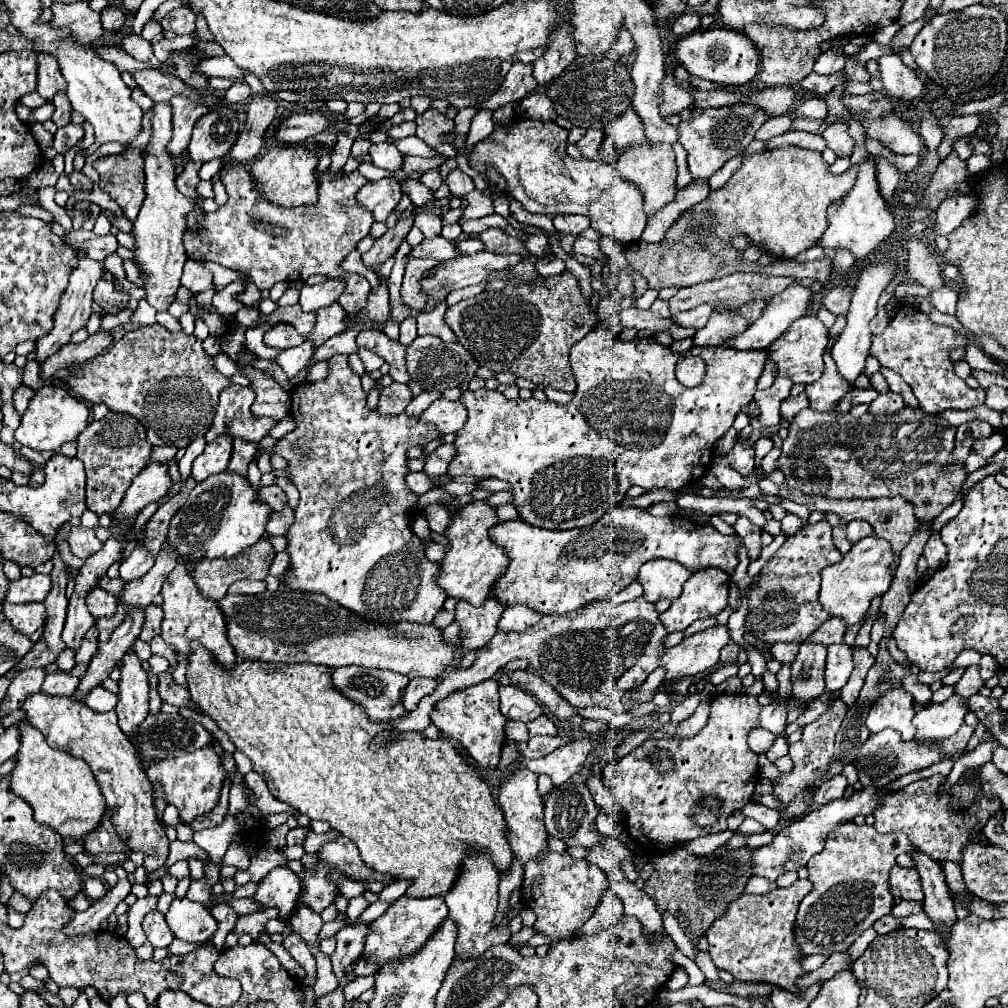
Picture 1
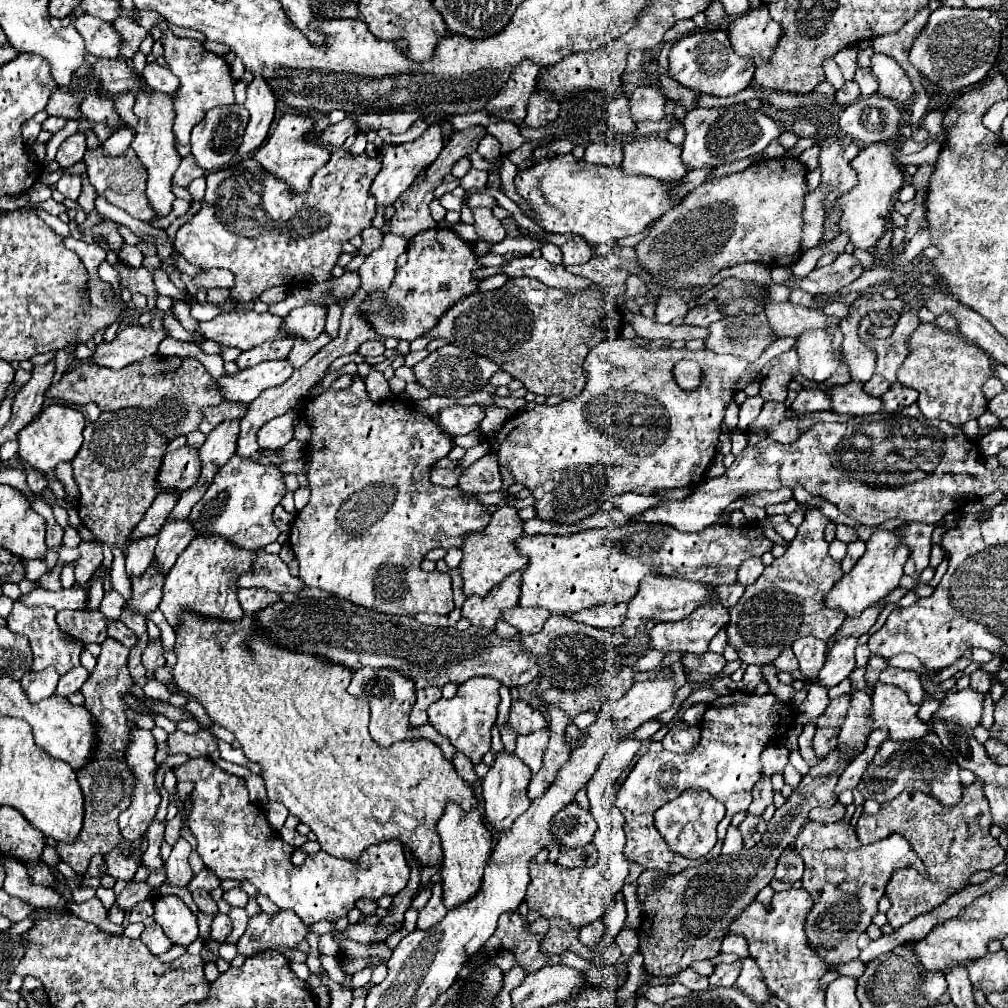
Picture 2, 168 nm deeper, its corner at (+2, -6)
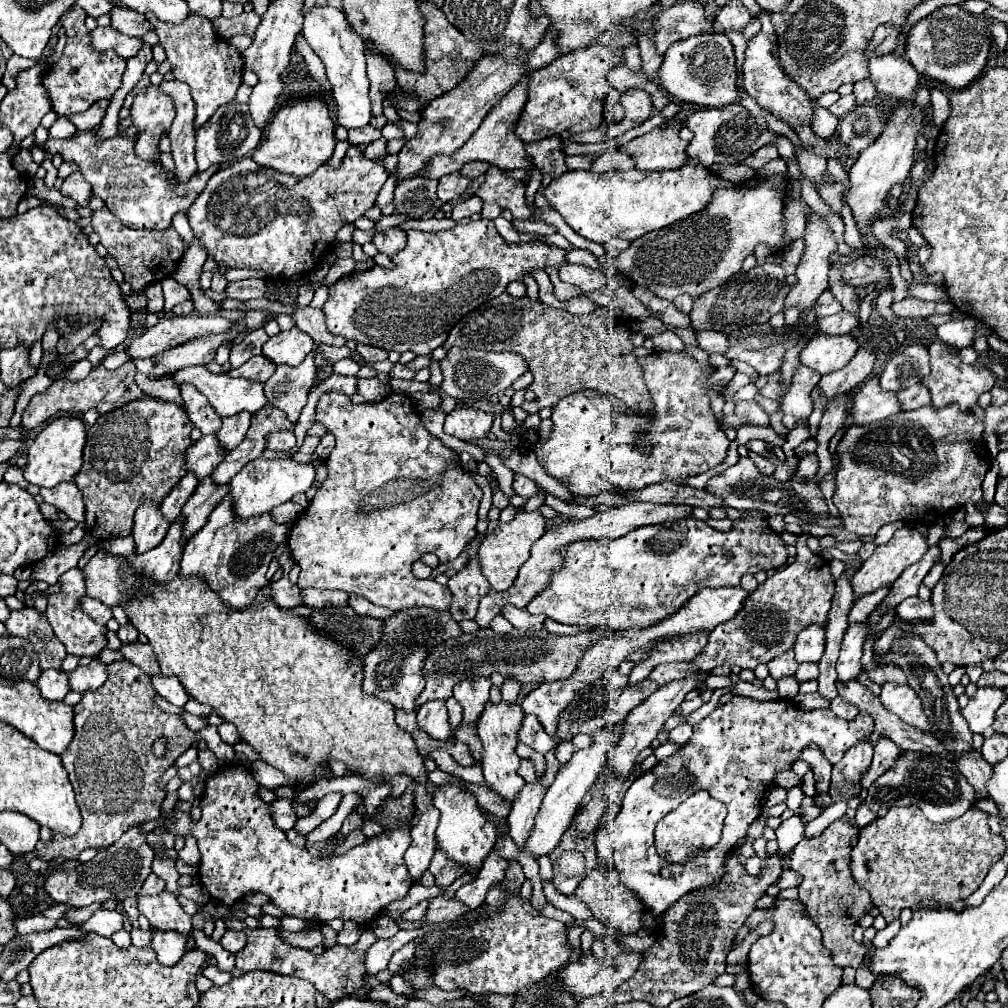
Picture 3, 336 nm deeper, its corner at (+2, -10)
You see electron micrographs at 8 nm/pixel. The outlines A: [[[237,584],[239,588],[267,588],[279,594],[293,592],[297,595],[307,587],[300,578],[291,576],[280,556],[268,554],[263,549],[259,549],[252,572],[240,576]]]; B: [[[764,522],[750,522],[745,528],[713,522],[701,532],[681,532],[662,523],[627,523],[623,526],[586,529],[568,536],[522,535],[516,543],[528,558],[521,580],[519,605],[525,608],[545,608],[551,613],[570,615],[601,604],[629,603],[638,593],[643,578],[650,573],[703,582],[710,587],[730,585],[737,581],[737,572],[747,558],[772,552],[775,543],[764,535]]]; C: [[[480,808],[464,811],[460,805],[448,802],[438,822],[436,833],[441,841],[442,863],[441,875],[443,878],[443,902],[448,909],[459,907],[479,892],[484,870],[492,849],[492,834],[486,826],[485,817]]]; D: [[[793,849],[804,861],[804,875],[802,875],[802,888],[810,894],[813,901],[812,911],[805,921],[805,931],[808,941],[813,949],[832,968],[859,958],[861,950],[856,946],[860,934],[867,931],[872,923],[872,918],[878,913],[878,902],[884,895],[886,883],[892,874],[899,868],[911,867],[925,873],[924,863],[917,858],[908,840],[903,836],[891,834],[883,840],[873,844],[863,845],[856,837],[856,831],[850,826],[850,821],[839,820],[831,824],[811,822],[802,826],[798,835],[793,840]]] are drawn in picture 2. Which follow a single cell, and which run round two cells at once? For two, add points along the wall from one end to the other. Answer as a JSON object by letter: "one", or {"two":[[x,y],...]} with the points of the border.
{"A":"one","B":"one","C":"one","D":"one"}

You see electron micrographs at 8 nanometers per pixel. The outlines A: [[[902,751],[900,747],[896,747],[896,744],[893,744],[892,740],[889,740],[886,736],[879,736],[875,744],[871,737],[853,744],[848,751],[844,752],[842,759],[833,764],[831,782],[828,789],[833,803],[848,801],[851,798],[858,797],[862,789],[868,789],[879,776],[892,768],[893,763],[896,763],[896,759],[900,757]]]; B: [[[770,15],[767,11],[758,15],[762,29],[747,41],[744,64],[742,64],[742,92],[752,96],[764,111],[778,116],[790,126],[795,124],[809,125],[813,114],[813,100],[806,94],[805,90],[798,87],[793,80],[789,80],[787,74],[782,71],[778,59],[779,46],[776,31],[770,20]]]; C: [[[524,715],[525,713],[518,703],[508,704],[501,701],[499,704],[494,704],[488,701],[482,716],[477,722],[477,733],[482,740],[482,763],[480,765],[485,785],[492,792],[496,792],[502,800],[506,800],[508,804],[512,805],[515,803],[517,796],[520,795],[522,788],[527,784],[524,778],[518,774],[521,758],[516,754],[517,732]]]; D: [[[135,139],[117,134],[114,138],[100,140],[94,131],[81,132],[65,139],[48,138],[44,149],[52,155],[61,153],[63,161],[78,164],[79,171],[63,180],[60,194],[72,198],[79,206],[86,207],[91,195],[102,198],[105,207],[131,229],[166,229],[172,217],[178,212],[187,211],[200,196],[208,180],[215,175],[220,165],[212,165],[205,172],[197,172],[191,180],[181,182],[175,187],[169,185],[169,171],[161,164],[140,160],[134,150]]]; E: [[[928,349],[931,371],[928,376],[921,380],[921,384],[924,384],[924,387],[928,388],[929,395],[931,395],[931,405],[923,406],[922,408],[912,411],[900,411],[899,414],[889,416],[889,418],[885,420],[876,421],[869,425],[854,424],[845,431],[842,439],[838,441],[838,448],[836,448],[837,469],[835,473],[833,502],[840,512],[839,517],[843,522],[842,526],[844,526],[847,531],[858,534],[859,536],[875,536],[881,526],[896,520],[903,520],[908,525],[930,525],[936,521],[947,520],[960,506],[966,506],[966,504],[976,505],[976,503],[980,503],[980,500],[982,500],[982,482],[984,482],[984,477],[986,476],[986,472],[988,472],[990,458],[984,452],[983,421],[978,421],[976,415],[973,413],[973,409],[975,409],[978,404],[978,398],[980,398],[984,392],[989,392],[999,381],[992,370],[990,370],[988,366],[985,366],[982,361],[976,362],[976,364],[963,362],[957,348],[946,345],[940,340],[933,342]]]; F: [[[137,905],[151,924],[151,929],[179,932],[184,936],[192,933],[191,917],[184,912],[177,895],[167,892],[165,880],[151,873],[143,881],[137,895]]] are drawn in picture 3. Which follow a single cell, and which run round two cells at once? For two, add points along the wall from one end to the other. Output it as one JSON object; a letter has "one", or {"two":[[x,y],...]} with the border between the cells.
{"A":{"two":[[874,744],[872,759],[859,777],[859,784],[863,788]]},"B":"one","C":"one","D":{"two":[[79,170],[83,178],[90,185],[93,194]]},"E":{"two":[[931,404],[933,407],[954,404],[962,411],[970,411],[972,413]]},"F":{"two":[[165,889],[153,895],[137,896]]}}

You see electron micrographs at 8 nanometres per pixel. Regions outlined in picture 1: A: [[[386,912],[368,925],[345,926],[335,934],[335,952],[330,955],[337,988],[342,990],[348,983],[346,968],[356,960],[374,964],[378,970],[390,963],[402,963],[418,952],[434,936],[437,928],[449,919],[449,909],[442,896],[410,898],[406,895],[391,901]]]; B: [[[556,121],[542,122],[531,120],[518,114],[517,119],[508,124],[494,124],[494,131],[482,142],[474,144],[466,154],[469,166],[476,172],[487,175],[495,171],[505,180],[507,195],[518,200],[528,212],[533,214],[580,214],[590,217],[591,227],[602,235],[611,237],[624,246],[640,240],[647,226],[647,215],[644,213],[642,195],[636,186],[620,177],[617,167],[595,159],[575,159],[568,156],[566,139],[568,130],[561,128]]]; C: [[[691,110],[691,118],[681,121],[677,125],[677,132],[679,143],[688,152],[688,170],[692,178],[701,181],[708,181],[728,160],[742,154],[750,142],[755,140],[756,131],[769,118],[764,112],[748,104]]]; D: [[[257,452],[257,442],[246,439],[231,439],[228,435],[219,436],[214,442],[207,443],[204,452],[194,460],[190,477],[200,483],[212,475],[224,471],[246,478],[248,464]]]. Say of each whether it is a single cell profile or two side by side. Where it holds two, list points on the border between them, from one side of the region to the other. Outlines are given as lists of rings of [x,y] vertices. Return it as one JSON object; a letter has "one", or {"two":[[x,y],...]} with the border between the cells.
{"A":{"two":[[367,925],[363,937],[361,958]]},"B":"one","C":"one","D":{"two":[[233,439],[231,453],[226,466],[227,470]]}}

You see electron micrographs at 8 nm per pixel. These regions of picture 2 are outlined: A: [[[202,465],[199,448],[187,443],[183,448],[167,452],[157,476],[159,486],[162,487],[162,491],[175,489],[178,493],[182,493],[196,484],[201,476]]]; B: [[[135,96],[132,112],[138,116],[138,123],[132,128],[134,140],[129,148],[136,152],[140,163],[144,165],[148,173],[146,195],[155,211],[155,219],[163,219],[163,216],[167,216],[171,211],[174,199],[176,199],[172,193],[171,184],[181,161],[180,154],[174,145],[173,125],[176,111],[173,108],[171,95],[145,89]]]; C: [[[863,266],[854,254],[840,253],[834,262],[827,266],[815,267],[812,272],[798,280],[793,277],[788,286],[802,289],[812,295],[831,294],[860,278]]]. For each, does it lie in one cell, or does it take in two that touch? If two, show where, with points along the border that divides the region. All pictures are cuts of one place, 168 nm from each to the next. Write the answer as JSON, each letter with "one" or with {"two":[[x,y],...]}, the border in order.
{"A":"one","B":"one","C":"one"}

